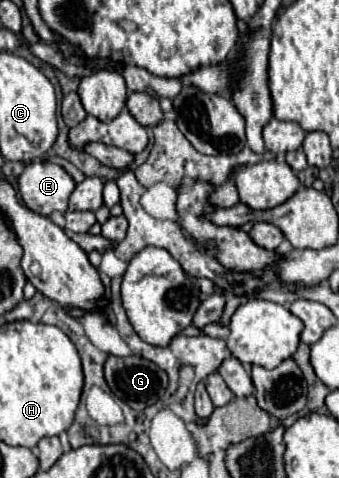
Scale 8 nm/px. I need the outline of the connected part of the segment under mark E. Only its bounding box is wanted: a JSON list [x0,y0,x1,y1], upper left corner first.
[18,161,74,215]

